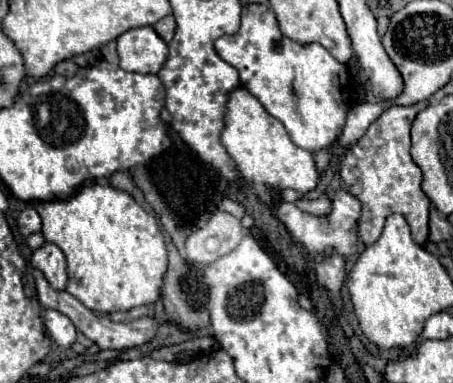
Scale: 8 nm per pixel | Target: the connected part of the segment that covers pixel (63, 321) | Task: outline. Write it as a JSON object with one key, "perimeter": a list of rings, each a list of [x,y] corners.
{"perimeter":[[[46,309],[44,313],[44,325],[50,333],[50,337],[54,339],[54,343],[58,345],[60,351],[66,351],[72,347],[72,343],[76,341],[76,327],[72,325],[72,321],[62,315],[60,311],[54,309]]]}

